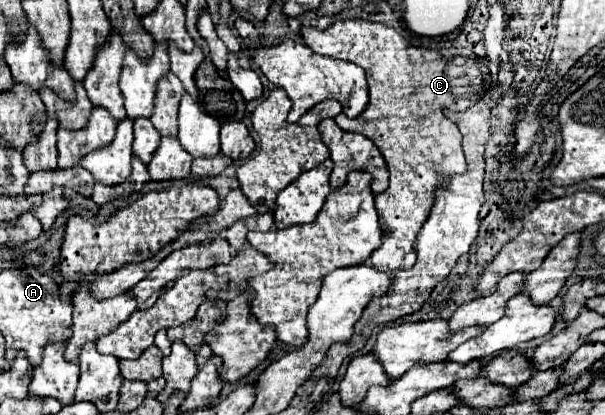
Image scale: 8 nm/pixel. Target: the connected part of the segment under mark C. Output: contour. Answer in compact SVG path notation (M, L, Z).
M344 20L328 26L326 30L316 30L312 26L300 30L304 42L322 56L348 60L366 70L368 86L370 86L370 104L368 108L354 120L344 114L338 114L334 120L346 132L356 132L370 138L382 152L388 170L390 170L390 186L386 192L376 196L376 210L380 214L380 226L384 232L382 246L372 252L370 264L380 272L392 270L408 270L414 264L414 240L428 220L430 210L436 200L436 190L450 182L452 176L466 172L466 160L462 152L462 134L458 126L448 120L442 112L448 110L468 110L478 100L472 98L472 68L478 70L478 62L442 62L442 56L436 56L436 50L414 48L390 26L366 20Z

